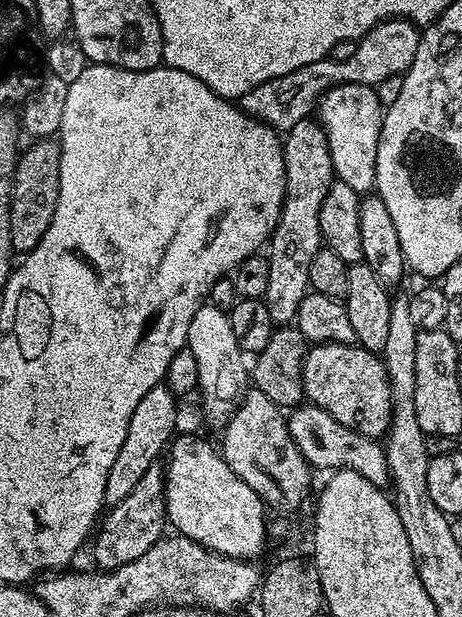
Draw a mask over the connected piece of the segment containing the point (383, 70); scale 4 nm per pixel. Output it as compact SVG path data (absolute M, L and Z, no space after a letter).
M389 17L379 25L375 25L358 41L354 42L348 57L340 61L324 59L317 63L309 63L305 67L297 67L297 71L289 71L289 75L274 77L264 85L253 87L241 98L244 113L256 117L276 131L292 129L301 123L303 117L311 117L317 109L317 99L322 97L332 85L379 85L381 79L389 79L389 75L403 75L411 68L417 55L421 29L414 21L406 17Z

